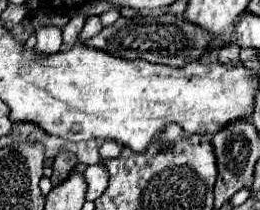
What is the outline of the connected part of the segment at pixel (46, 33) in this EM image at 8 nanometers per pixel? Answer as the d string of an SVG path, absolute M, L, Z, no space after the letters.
M43 27L37 31L37 55L55 55L61 49L61 29L59 27Z

